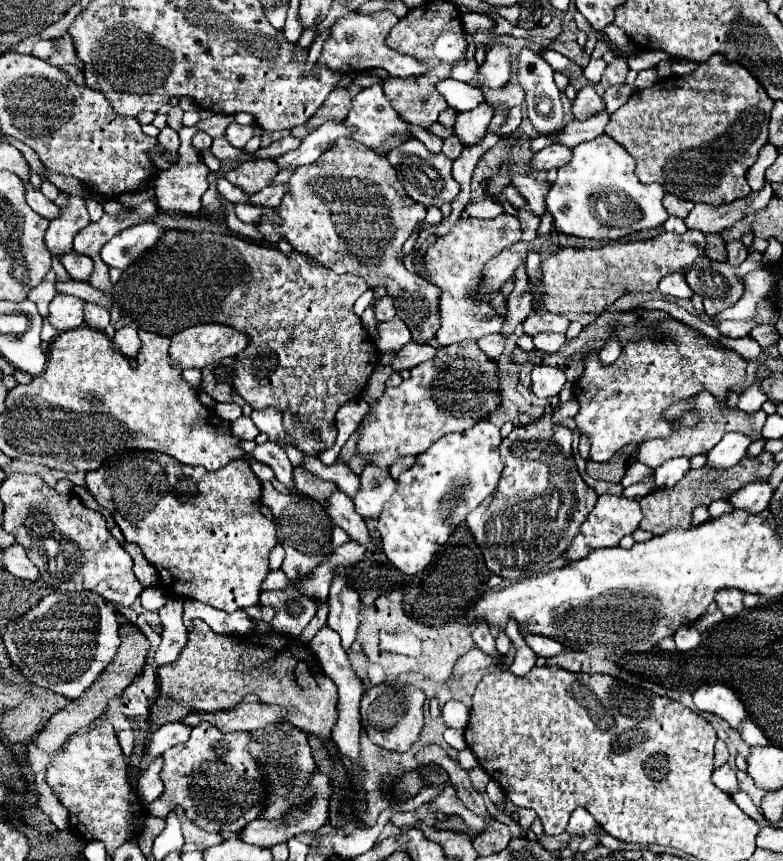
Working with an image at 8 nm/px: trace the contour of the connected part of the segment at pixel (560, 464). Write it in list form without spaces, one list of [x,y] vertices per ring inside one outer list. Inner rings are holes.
[[[544,414],[538,422],[514,428],[500,444],[500,456],[504,470],[498,488],[466,518],[466,526],[480,546],[490,572],[502,578],[522,578],[528,572],[540,572],[546,564],[562,556],[572,540],[580,534],[582,522],[592,512],[598,496],[594,488],[586,486],[580,478],[572,456],[572,432],[564,426],[556,426],[550,414]]]

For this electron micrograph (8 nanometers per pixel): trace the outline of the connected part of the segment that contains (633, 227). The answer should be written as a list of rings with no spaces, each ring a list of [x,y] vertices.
[[[606,134],[578,144],[570,164],[558,170],[558,178],[546,198],[546,210],[554,216],[554,228],[580,238],[616,240],[632,232],[662,226],[668,218],[662,206],[664,186],[640,182],[634,168],[634,158]]]

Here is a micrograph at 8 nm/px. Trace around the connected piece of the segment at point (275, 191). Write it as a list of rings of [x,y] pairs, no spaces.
[[[272,184],[272,186],[266,186],[262,188],[258,194],[252,194],[250,200],[252,204],[258,204],[258,206],[278,206],[282,202],[282,196],[286,196],[288,192],[288,184]]]

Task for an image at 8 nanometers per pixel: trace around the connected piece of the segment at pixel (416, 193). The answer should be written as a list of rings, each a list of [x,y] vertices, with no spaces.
[[[410,138],[404,146],[392,148],[386,158],[396,168],[396,176],[402,182],[406,194],[426,208],[442,206],[446,200],[454,200],[460,192],[460,184],[452,178],[452,160],[444,154],[432,154],[418,138]]]

